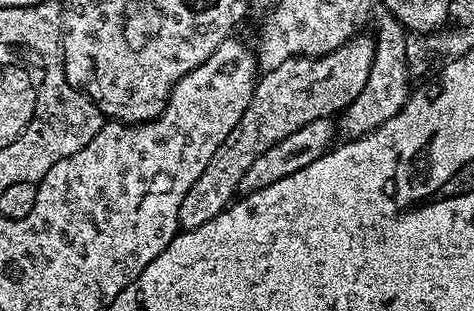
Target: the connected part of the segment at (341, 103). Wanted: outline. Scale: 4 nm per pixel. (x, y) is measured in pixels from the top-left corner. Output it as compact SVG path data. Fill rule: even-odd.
M362 33L354 34L348 43L330 55L314 55L288 59L258 78L251 101L235 129L219 145L215 157L207 161L207 169L183 199L180 209L181 227L186 231L211 221L234 202L241 186L243 173L255 165L255 157L267 153L271 145L291 137L295 129L303 129L311 121L337 117L345 108L356 103L367 77L373 72L373 58L377 44ZM234 194L234 195L233 195Z

